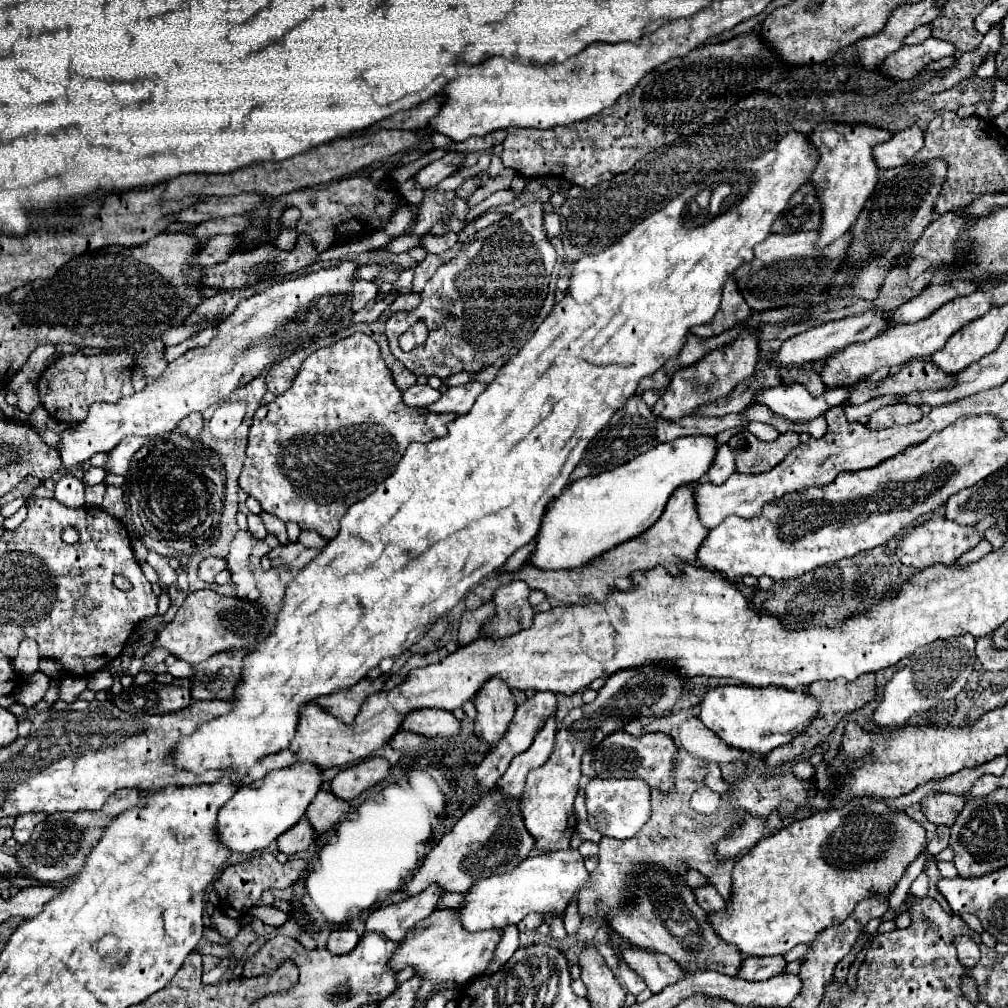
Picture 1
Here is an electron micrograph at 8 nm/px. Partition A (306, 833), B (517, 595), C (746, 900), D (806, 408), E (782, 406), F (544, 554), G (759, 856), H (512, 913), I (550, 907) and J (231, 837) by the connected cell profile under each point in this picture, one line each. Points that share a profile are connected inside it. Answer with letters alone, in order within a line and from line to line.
A
B
C G
D E
F
H I
J

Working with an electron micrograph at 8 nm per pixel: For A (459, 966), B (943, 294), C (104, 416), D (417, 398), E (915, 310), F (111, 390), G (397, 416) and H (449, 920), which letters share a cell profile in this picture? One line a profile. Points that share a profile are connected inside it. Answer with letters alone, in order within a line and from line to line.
A H
B E
C
D
F
G

